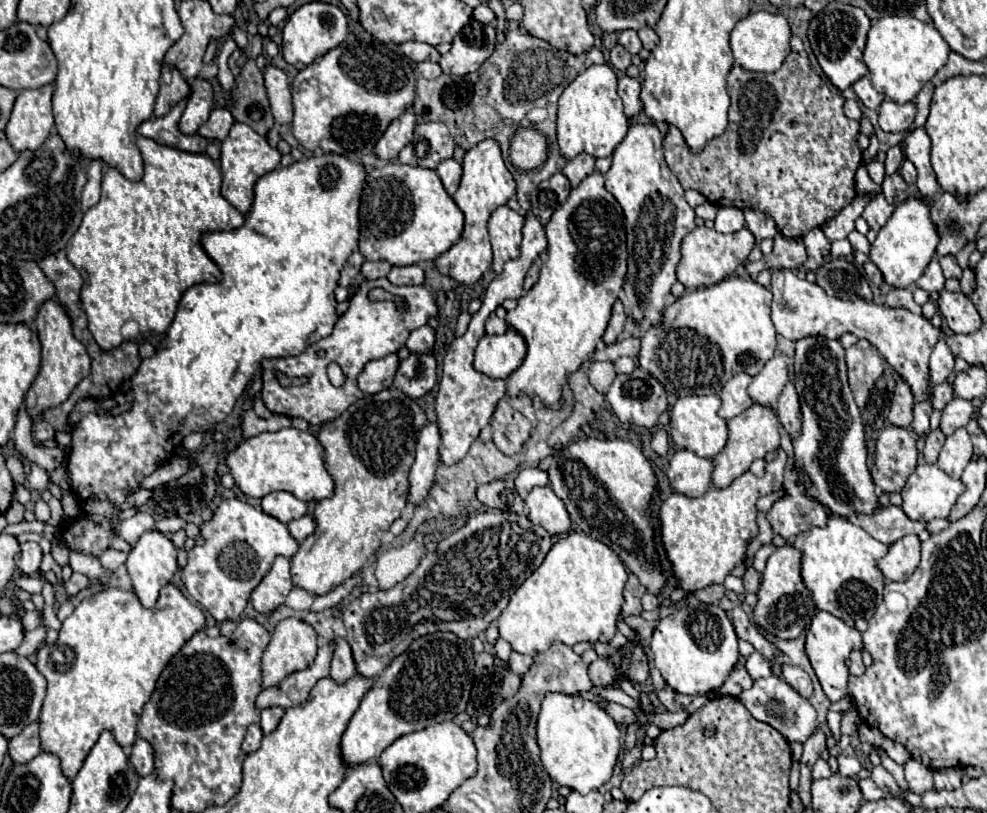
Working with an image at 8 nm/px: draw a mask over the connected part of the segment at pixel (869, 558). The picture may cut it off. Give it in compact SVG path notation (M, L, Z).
M831 516L827 526L811 528L795 536L793 546L801 554L801 578L819 610L841 620L869 620L883 602L885 578L877 568L877 560L887 554L887 546L869 536L863 528L841 516Z

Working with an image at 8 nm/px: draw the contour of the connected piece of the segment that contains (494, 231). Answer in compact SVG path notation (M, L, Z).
M507 206L497 208L489 218L489 234L493 244L493 264L495 274L503 272L503 264L519 256L521 246L521 228L525 218L519 212L513 212Z

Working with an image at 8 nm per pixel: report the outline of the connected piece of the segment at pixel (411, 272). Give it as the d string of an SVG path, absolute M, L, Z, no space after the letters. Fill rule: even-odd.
M413 264L413 266L393 266L391 272L387 274L387 280L395 286L423 284L423 270L417 264Z

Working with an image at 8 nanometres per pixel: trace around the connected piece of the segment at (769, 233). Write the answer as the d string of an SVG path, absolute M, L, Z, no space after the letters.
M747 208L745 210L745 222L747 222L747 228L753 232L757 244L761 244L765 238L773 238L777 234L777 226L775 226L773 218L759 212L759 210Z

